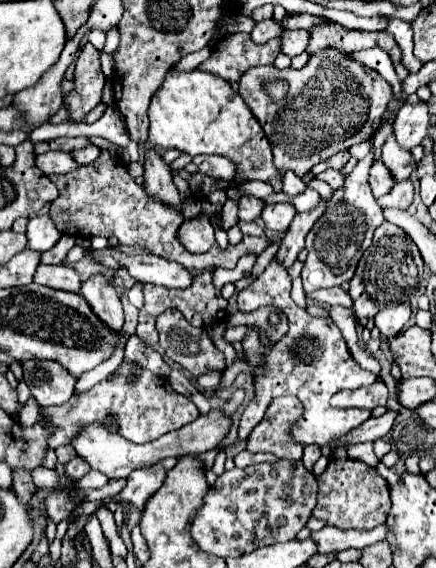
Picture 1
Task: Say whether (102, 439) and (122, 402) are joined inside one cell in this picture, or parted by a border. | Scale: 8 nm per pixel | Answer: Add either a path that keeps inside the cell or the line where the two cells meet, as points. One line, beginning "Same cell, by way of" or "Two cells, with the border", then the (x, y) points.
Two cells, with the border (71, 445), (73, 437), (85, 425), (100, 423), (103, 427), (108, 428)

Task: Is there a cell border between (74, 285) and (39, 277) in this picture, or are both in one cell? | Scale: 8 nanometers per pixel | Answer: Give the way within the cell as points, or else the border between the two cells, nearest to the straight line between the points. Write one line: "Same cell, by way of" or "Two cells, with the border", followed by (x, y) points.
Same cell, by way of (57, 280)

